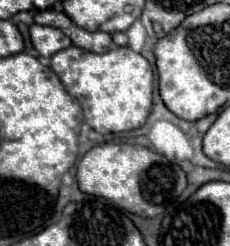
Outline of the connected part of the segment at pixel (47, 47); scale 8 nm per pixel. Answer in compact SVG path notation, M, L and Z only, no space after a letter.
M31 24L29 32L31 32L31 42L41 56L53 56L55 52L71 46L71 40L53 26Z

